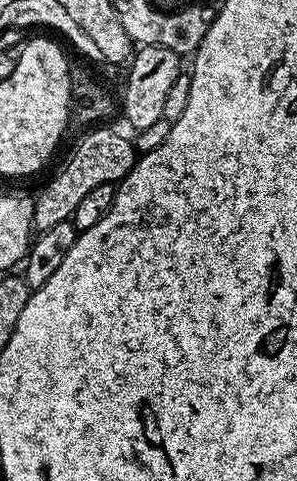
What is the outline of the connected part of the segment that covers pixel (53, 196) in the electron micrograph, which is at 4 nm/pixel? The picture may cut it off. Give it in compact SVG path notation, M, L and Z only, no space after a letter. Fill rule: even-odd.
M96 126L86 134L80 135L79 145L76 146L75 153L68 158L67 165L40 190L39 196L34 197L33 222L36 233L49 230L49 226L57 226L57 222L71 220L85 194L97 190L97 186L124 180L129 170L133 170L137 153L132 137L122 136L121 133L107 127L111 126Z

